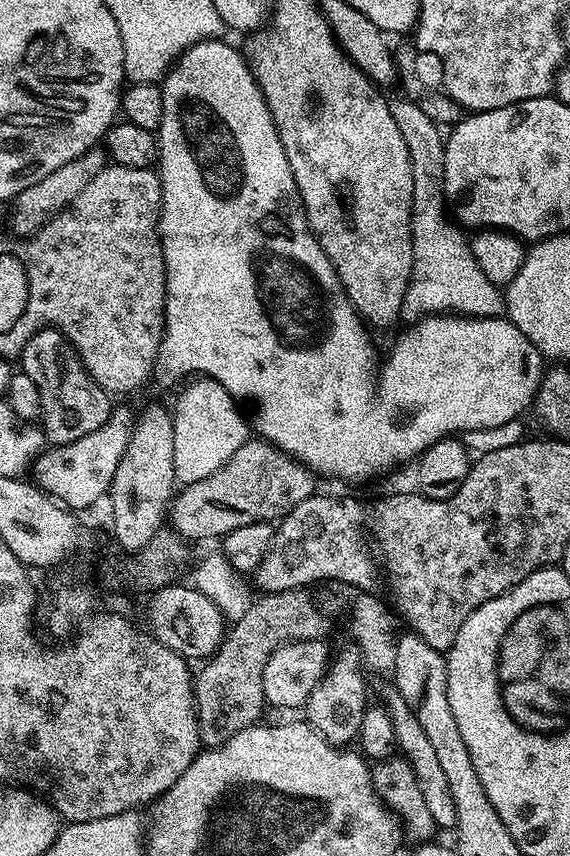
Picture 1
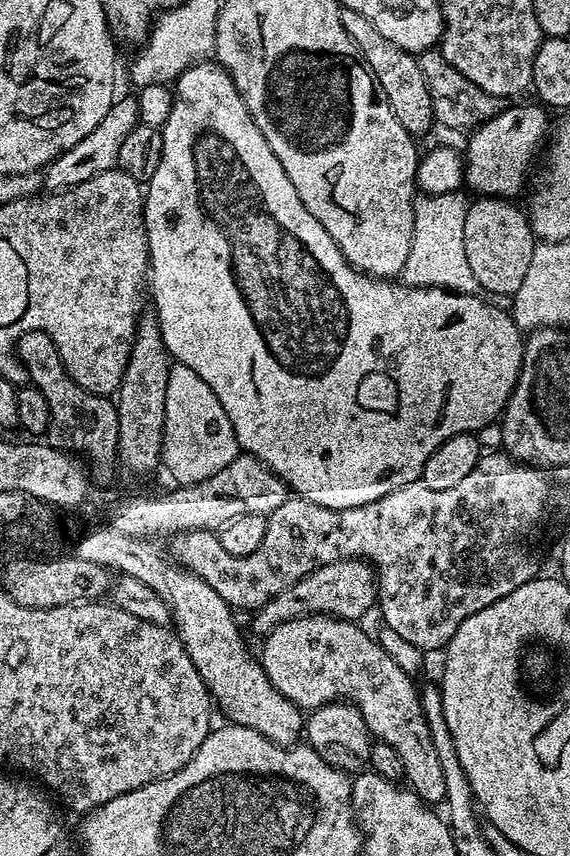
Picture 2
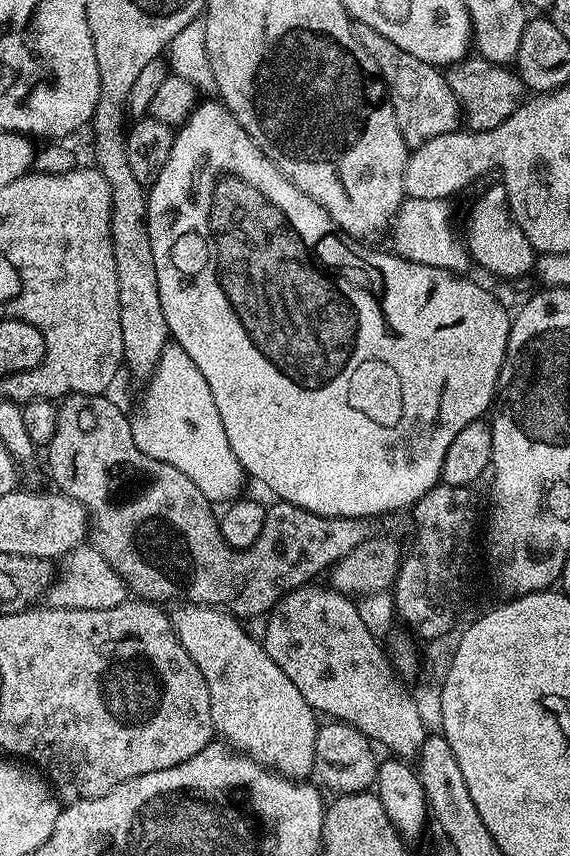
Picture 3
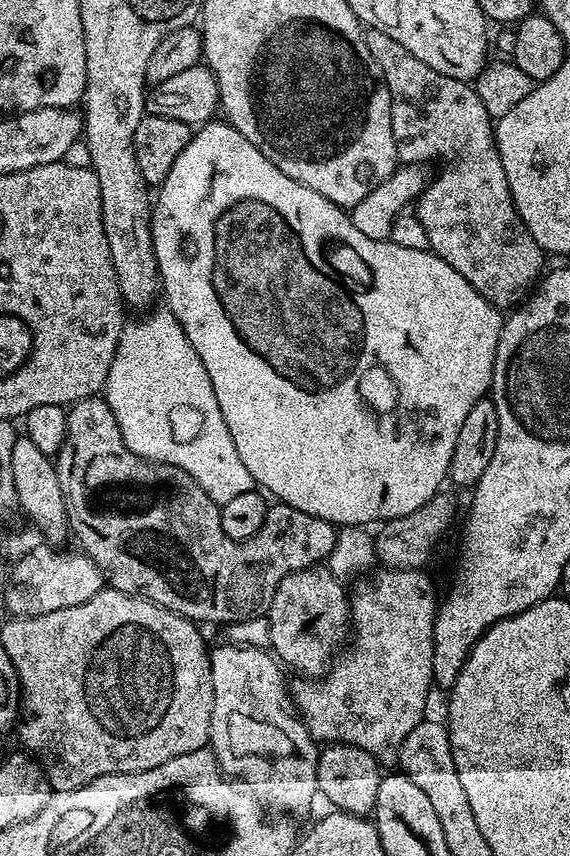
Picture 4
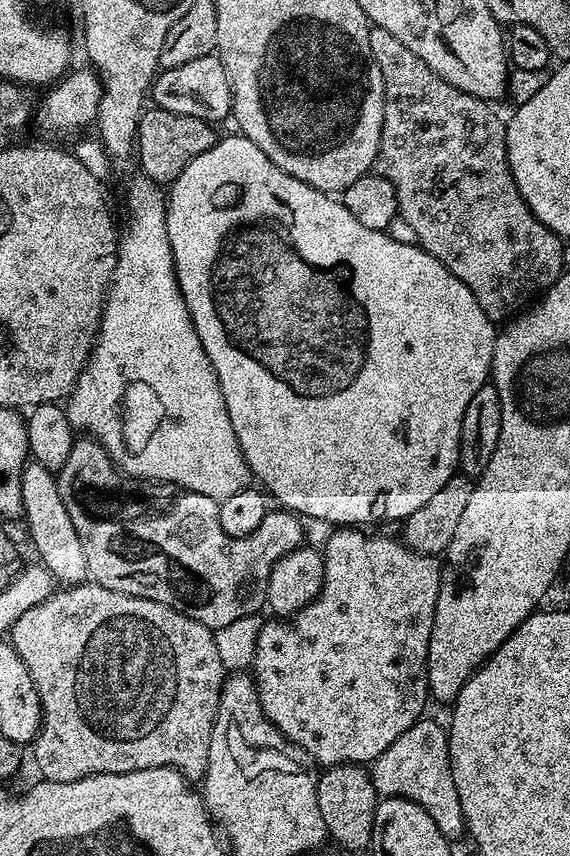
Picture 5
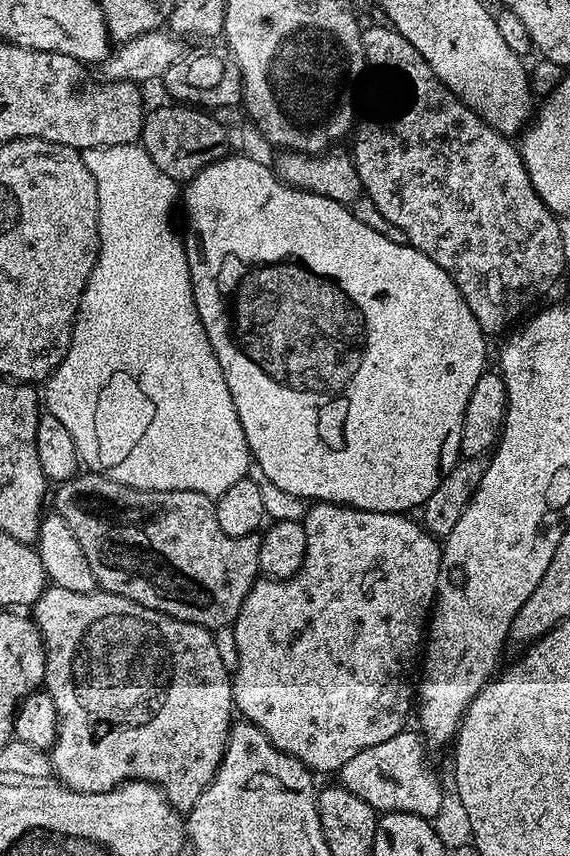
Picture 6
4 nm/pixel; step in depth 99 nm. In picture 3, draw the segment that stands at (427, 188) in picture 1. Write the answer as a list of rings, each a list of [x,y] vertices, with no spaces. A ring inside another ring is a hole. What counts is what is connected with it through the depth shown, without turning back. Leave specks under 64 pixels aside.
[[[406,198],[400,204],[396,212],[396,218],[390,226],[390,237],[392,236],[391,251],[396,255],[406,258],[410,262],[418,262],[422,266],[438,266],[442,270],[450,270],[457,274],[467,273],[470,266],[469,251],[461,237],[456,237],[452,229],[452,208],[448,200],[414,200]]]

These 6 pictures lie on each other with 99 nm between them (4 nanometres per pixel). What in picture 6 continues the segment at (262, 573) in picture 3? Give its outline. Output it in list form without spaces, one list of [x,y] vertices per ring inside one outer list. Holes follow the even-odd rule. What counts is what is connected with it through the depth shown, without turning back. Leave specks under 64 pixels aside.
[[[81,471],[70,480],[63,481],[56,492],[55,515],[66,518],[70,530],[74,530],[74,538],[78,538],[78,546],[82,546],[82,554],[86,554],[86,562],[90,562],[90,570],[94,570],[97,585],[105,592],[113,592],[122,598],[130,598],[150,610],[158,610],[167,616],[197,624],[209,630],[226,628],[236,623],[238,614],[242,610],[242,602],[246,602],[246,594],[256,585],[261,575],[258,566],[258,550],[260,549],[260,536],[231,536],[225,534],[222,526],[218,526],[216,501],[206,494],[198,494],[194,490],[162,490],[161,492],[143,492],[137,488],[126,486],[122,482],[114,482],[97,472]]]

